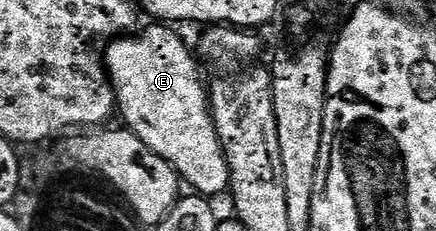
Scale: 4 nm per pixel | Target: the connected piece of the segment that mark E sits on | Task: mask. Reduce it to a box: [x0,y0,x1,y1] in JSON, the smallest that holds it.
[102,23,231,195]

